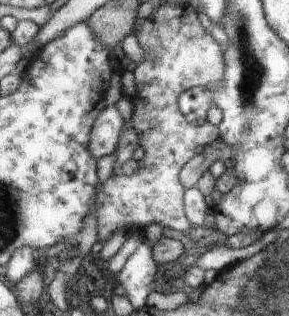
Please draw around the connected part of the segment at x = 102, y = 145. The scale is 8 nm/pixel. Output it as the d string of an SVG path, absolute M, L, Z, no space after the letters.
M111 106L97 119L90 150L97 158L116 153L127 121L117 106Z

